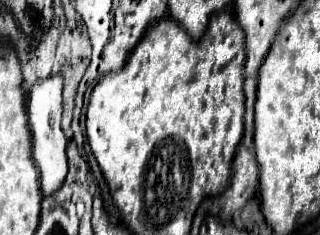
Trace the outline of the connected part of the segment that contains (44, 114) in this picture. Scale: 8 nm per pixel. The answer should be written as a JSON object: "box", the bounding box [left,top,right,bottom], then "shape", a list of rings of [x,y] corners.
{"box":[27,77,67,195],"shape":[[[49,77],[43,83],[37,83],[35,89],[29,91],[27,99],[27,113],[29,113],[29,129],[31,129],[31,139],[33,139],[33,161],[39,169],[39,183],[43,195],[53,195],[65,175],[67,175],[67,155],[65,155],[65,135],[61,131],[61,89],[63,81],[59,77]]]}

